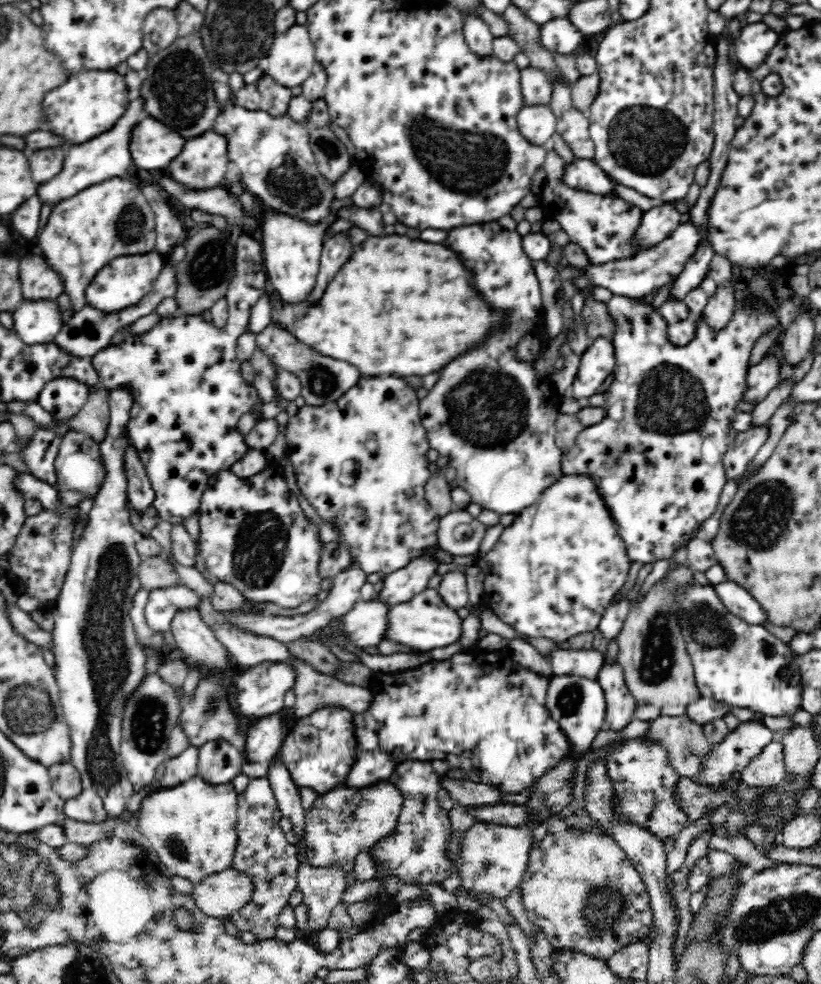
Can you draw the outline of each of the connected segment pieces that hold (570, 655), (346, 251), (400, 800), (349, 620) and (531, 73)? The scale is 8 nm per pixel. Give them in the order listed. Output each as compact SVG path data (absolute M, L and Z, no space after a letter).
M596 649L556 650L551 660L553 675L582 676L593 682L605 664L604 654Z
M346 233L336 234L323 244L319 260L318 282L316 282L316 288L313 288L308 296L310 304L316 304L322 298L326 286L334 280L336 272L348 262L352 250L352 244L350 244Z
M380 780L373 786L356 789L348 787L344 782L328 793L318 795L310 809L304 812L304 828L302 828L303 855L315 867L340 867L344 871L346 886L358 881L355 878L354 866L356 856L360 852L371 854L371 850L382 840L392 836L398 826L398 817L404 806L404 796L398 787L388 780Z
M358 601L343 616L343 630L354 646L368 648L387 640L389 629L389 608L386 603Z
M521 69L521 85L524 106L550 104L552 82L542 69Z

